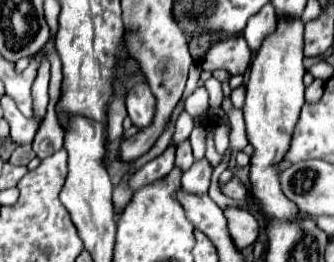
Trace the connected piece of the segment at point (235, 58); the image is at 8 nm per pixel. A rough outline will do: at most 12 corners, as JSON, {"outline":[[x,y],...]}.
{"outline":[[244,37],[216,43],[202,61],[204,71],[244,75],[252,51]]}

